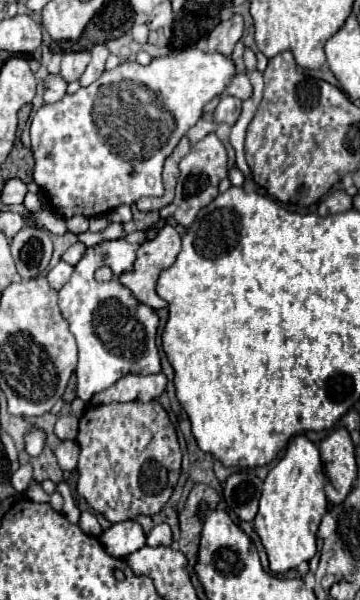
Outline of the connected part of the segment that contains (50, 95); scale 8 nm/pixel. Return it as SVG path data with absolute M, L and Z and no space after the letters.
M50 74L46 76L44 80L44 86L46 86L46 92L44 92L44 102L58 102L60 98L64 98L66 94L66 82L60 78L60 74Z

